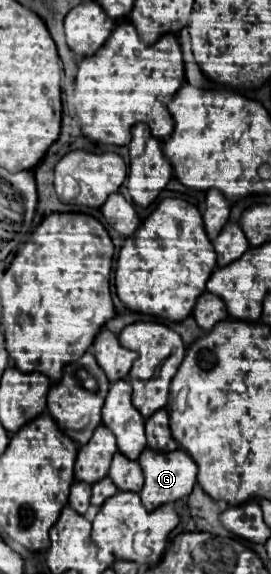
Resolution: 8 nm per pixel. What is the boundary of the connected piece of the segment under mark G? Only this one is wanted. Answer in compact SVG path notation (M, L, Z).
M144 449L142 455L138 457L138 463L144 469L144 479L146 479L144 487L140 491L140 499L142 499L142 505L150 511L154 511L156 507L160 507L164 503L172 503L172 501L178 501L178 499L190 495L196 485L198 467L196 467L194 459L182 449L176 449L172 453Z

